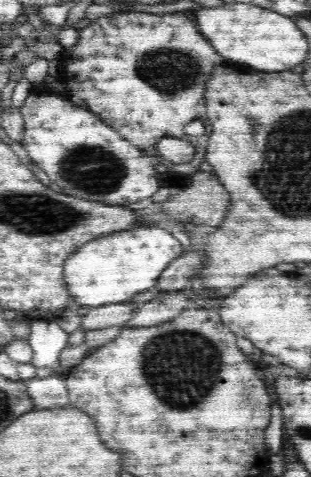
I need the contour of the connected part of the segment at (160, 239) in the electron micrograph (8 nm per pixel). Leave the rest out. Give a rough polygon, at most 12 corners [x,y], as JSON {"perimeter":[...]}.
{"perimeter":[[157,226],[106,233],[66,257],[87,308],[156,287],[185,253]]}

